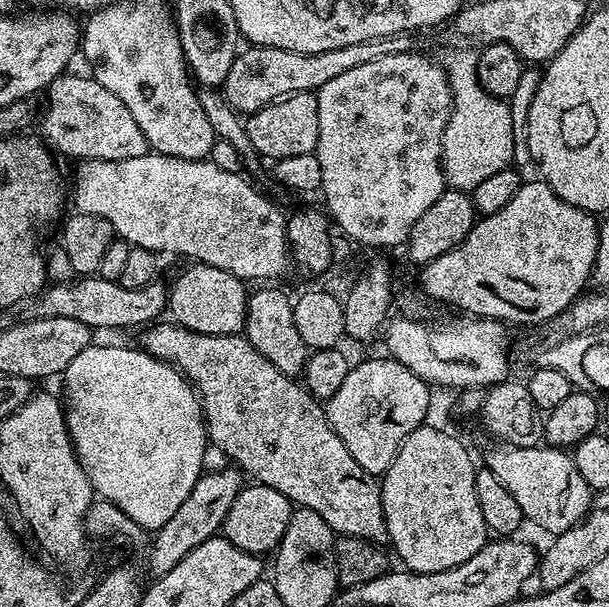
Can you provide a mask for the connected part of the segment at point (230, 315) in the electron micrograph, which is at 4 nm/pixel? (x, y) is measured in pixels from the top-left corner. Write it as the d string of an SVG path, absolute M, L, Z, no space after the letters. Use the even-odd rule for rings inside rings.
M195 262L168 287L168 315L174 323L205 335L242 335L246 329L247 284L240 277L207 263Z

